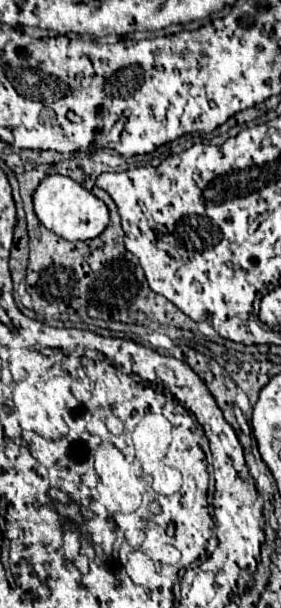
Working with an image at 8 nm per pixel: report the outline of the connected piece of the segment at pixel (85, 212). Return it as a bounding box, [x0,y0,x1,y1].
[33,174,109,240]

